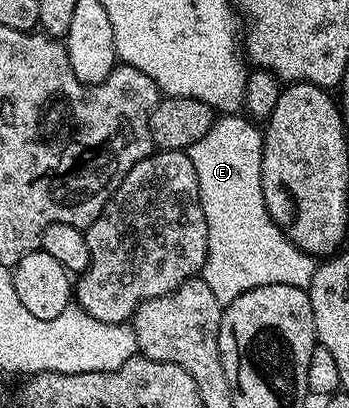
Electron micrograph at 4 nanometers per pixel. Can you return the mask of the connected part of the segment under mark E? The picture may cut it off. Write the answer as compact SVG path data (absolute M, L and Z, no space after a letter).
M221 114L214 119L211 130L187 149L199 180L199 198L207 222L203 279L223 306L264 284L308 289L313 277L314 257L296 248L265 205L267 193L261 185L262 143L263 132L256 123L241 114Z

